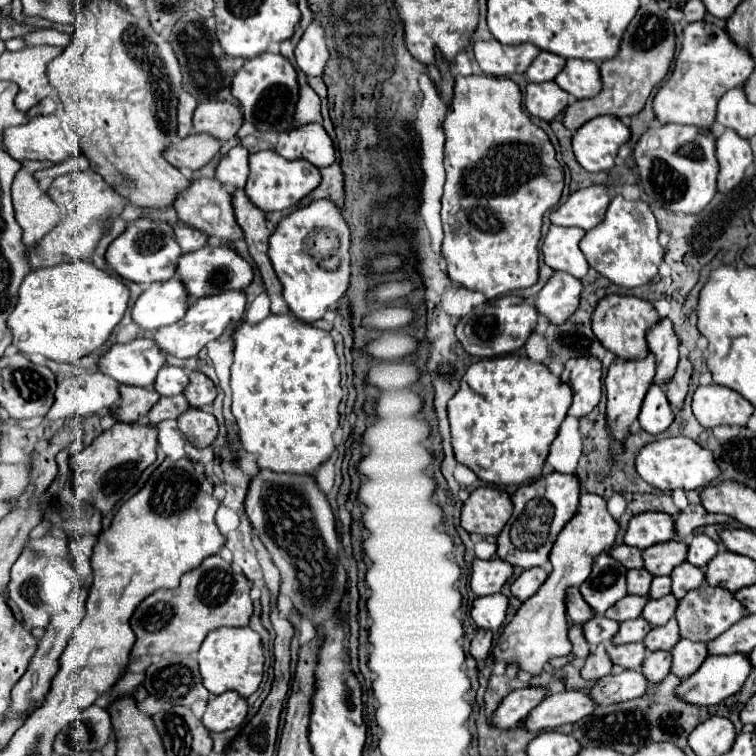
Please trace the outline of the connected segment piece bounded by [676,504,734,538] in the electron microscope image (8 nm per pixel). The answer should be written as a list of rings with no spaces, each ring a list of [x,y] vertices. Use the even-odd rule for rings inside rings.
[[[690,504],[684,512],[680,512],[676,516],[676,534],[680,538],[680,536],[692,534],[700,526],[728,524],[728,522],[734,522],[734,520],[730,516],[724,516],[724,514],[712,514],[702,504]]]

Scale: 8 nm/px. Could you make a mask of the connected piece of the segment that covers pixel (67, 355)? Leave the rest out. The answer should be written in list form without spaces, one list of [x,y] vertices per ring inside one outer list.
[[[66,262],[58,266],[30,270],[22,280],[18,290],[18,304],[14,312],[8,316],[8,330],[12,332],[12,344],[20,348],[22,354],[42,354],[50,360],[68,362],[72,358],[82,358],[104,344],[110,336],[112,328],[122,320],[128,308],[130,290],[124,286],[122,280],[116,276],[108,276],[106,272],[98,270],[90,262]]]

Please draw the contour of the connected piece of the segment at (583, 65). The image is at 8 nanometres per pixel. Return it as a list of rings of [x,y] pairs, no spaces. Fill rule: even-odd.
[[[570,58],[566,62],[566,68],[556,76],[556,84],[568,94],[572,94],[576,100],[592,98],[602,88],[598,66],[590,60],[576,58]]]

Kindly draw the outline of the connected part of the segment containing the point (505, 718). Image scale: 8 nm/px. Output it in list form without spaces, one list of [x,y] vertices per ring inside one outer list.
[[[528,686],[510,692],[496,710],[494,726],[498,728],[518,728],[524,726],[528,714],[548,696],[542,686]]]

